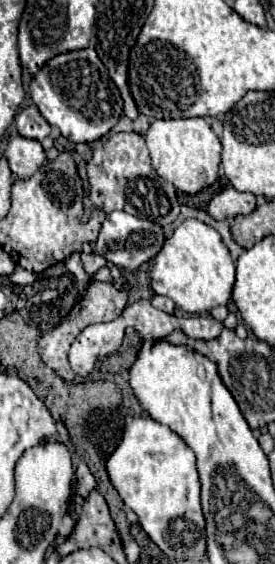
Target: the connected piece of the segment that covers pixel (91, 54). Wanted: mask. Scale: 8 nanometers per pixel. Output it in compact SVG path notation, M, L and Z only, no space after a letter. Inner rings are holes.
M79 49L53 57L31 81L31 99L41 115L71 143L93 143L107 135L123 115L119 89L101 71L95 49Z

